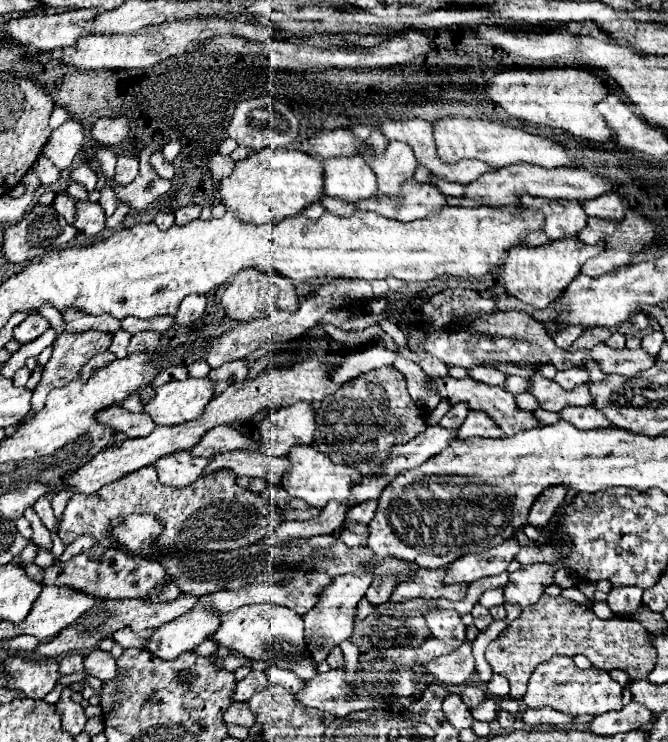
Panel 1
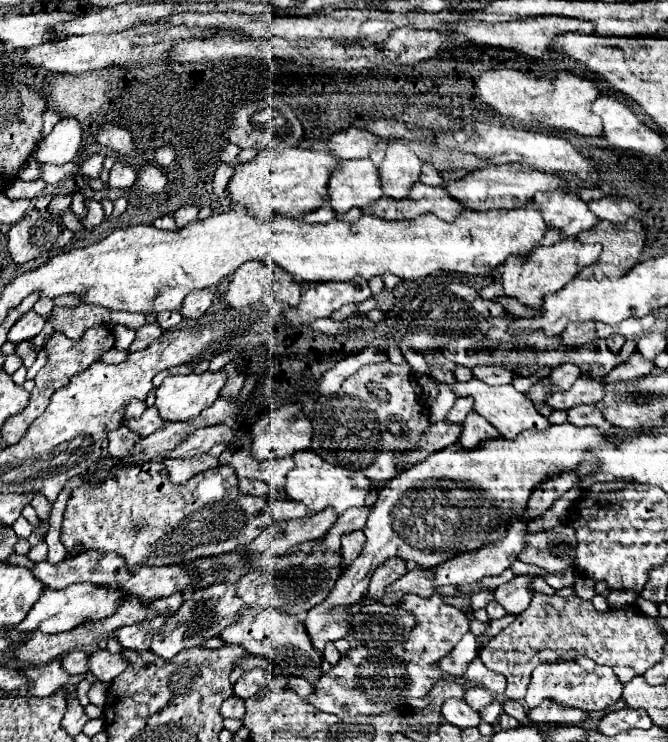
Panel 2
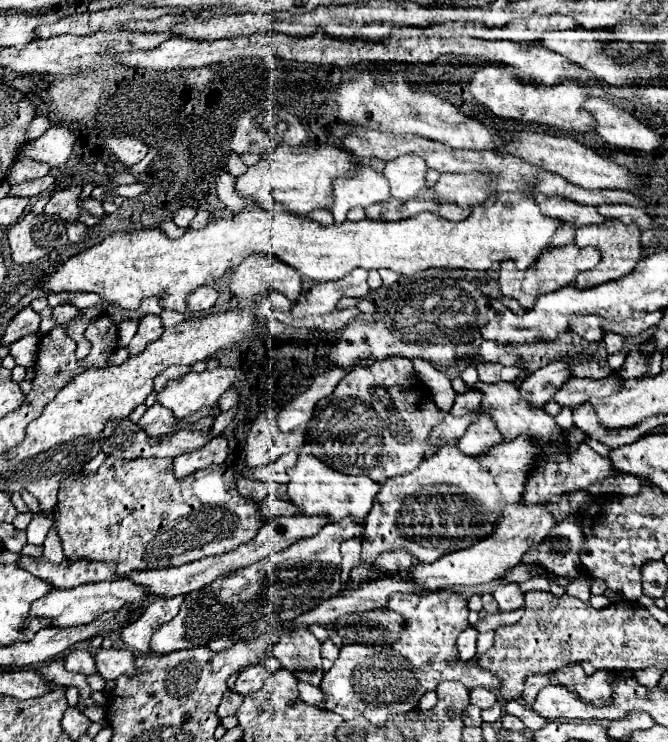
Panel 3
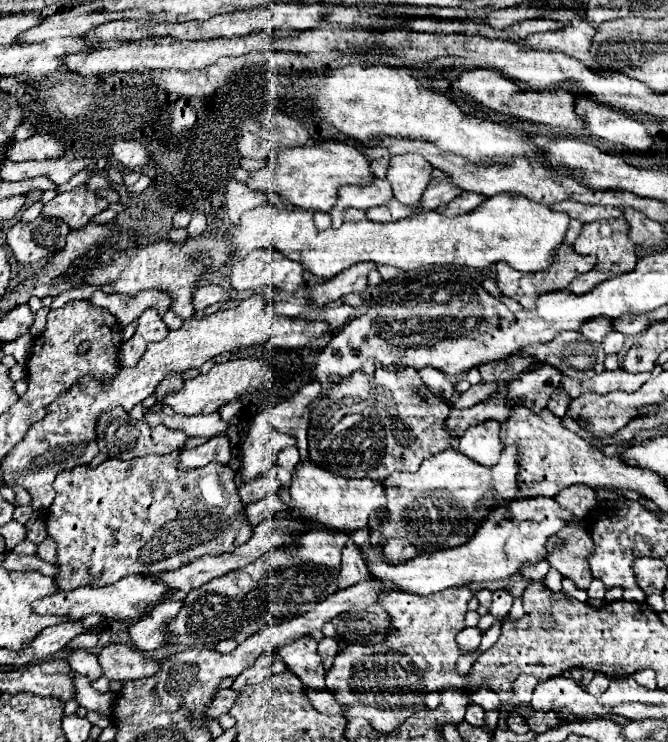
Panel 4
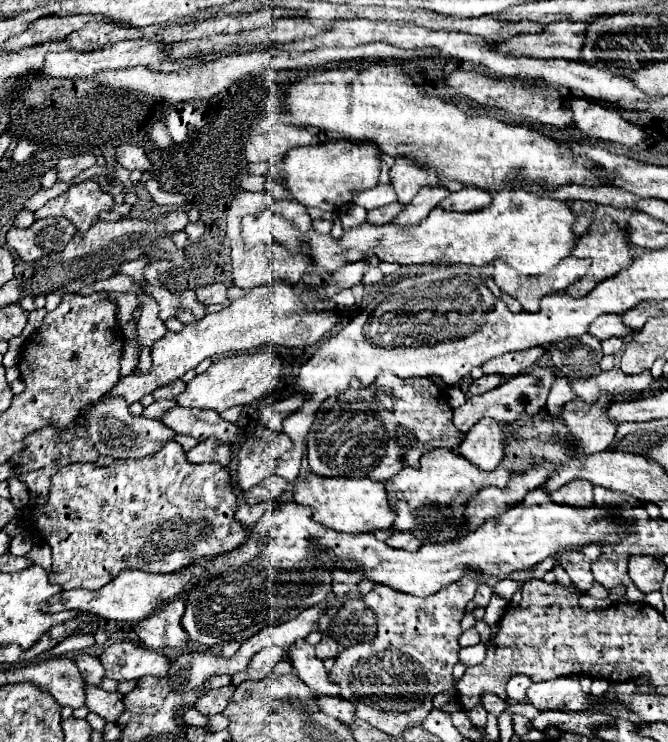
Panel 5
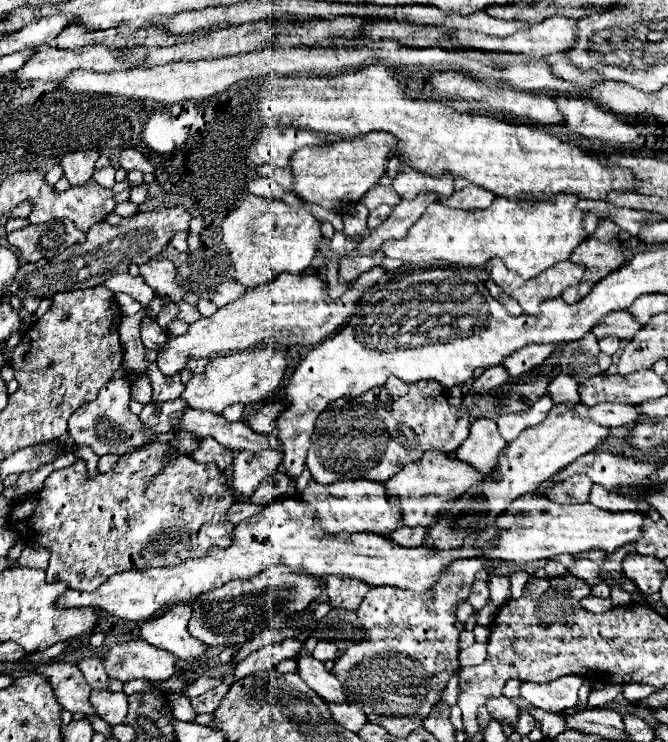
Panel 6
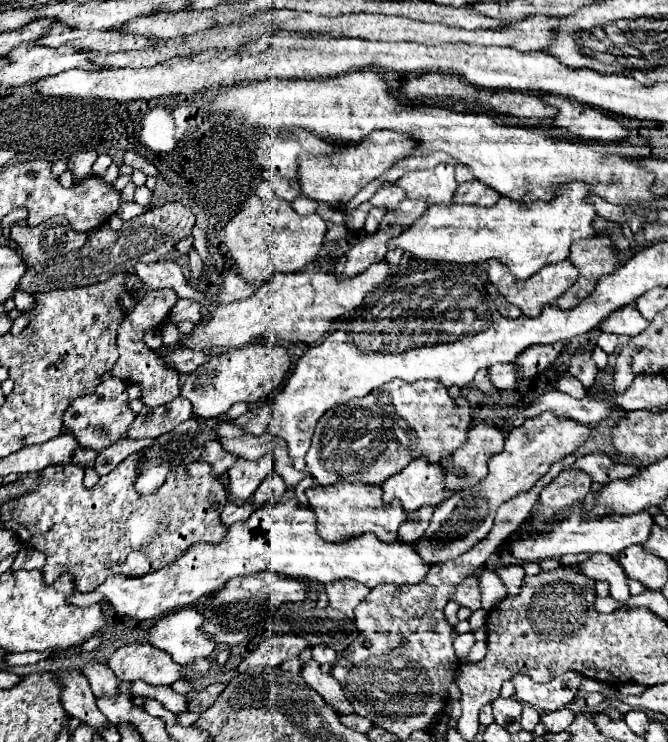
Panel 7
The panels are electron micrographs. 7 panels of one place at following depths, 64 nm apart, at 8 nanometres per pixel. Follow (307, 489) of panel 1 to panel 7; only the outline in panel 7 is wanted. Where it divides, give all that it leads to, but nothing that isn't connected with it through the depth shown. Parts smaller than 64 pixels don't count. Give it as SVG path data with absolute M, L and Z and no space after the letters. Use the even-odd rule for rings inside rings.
M340 482L332 486L318 486L314 484L312 490L320 490L320 496L312 496L312 508L316 512L318 532L328 542L338 542L348 536L360 536L366 532L374 532L384 542L396 542L398 526L407 520L407 514L401 507L399 500L395 499L390 504L382 500L382 488L374 484L366 484L366 488L356 488L358 484Z

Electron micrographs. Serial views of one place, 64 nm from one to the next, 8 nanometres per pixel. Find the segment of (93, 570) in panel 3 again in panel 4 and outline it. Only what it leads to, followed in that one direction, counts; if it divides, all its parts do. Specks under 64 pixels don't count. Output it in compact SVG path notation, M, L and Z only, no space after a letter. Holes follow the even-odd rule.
M6 552L6 560L2 562L6 570L38 570L44 576L56 578L56 564L48 564L38 556L20 556L16 552Z

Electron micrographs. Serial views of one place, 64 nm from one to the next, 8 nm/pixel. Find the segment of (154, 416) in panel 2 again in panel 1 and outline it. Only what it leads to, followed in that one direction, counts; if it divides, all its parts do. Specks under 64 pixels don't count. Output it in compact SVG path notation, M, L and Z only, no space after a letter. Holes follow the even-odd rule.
M108 406L96 414L96 420L114 428L114 432L122 432L126 438L148 436L154 430L154 422L148 414L132 414L122 410L120 406Z

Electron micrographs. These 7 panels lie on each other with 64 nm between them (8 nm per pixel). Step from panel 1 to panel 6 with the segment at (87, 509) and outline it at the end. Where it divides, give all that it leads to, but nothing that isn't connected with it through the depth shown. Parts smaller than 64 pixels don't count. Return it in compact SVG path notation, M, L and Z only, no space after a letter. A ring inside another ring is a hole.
M154 442L154 444L148 444L144 446L142 450L138 450L136 454L130 454L130 456L122 456L116 466L106 472L106 474L96 474L94 478L88 476L88 470L86 470L86 462L82 460L76 460L72 466L64 468L64 470L54 470L46 482L44 482L44 488L30 500L32 502L32 512L30 516L24 520L24 502L22 504L16 504L12 514L22 514L22 516L12 516L10 520L10 526L24 536L24 540L28 540L30 544L40 544L44 548L50 550L50 564L48 564L48 570L46 570L46 580L48 582L64 582L68 584L68 588L74 588L74 590L96 590L100 584L104 584L112 574L116 572L124 572L124 570L130 570L130 568L138 568L138 570L148 570L148 568L166 568L166 566L176 566L176 564L182 564L184 560L188 558L196 558L196 556L204 556L204 552L208 552L208 548L228 548L228 544L232 544L232 528L234 524L226 520L226 512L228 512L228 506L234 504L234 494L232 490L228 488L226 484L226 476L224 472L220 472L216 468L216 464L198 464L194 462L190 456L184 456L184 454L178 454L176 448L168 442Z

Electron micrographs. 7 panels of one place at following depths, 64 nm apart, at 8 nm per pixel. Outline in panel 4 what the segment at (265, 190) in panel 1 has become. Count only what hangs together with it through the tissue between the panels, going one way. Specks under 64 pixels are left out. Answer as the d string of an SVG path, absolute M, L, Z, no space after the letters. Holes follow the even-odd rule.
M322 142L298 148L280 148L266 160L266 166L248 174L246 186L268 196L280 196L286 204L302 210L330 212L338 198L338 186L366 184L374 178L366 156L346 142Z

